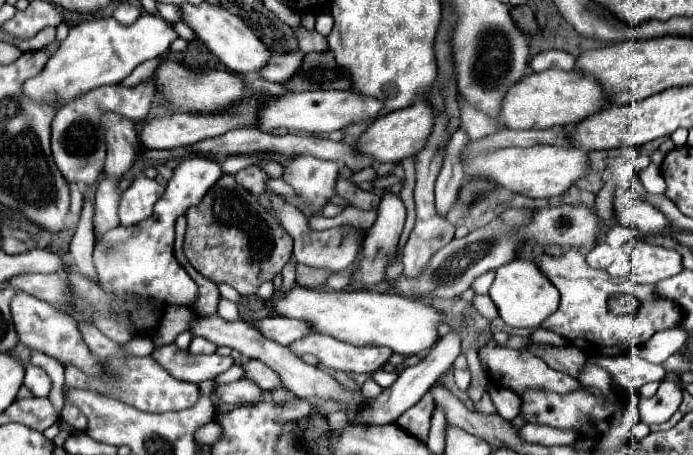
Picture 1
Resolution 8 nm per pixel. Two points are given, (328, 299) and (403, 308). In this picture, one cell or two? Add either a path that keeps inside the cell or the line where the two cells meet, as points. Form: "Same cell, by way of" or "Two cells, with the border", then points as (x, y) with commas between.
Same cell, by way of (368, 317)

